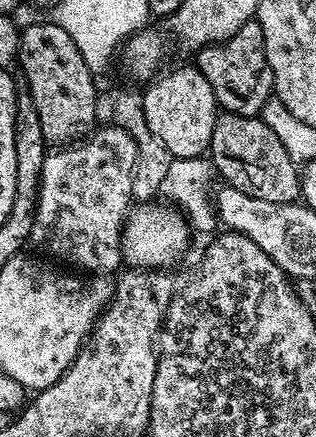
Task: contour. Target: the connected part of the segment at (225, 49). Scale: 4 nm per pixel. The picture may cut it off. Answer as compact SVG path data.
M258 19L244 22L244 26L240 26L240 30L236 30L236 34L232 34L232 38L198 49L196 59L198 59L196 60L197 68L202 71L204 78L208 78L208 86L212 86L212 94L225 111L235 112L241 116L258 116L272 97L274 79L264 50L264 30Z

